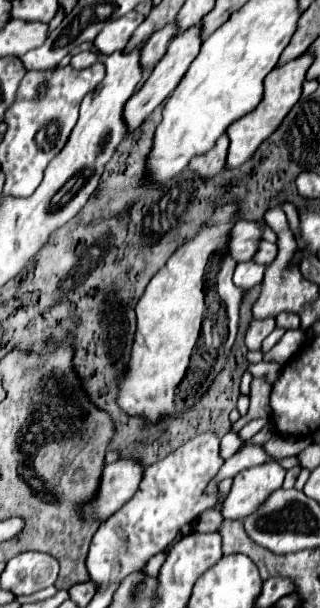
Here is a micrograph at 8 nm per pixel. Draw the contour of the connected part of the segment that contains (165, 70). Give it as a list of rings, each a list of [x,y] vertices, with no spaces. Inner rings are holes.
[[[197,24],[197,26],[191,26],[189,30],[177,34],[177,36],[171,40],[171,44],[169,44],[165,56],[159,60],[159,64],[155,66],[153,74],[147,78],[147,82],[141,86],[141,90],[137,90],[137,92],[131,96],[131,100],[129,100],[127,106],[125,106],[125,124],[127,124],[129,132],[133,132],[133,130],[177,88],[177,84],[181,82],[181,78],[183,78],[185,72],[189,70],[191,62],[193,62],[195,56],[199,54],[201,42],[203,42],[203,40],[199,38],[199,24]]]

